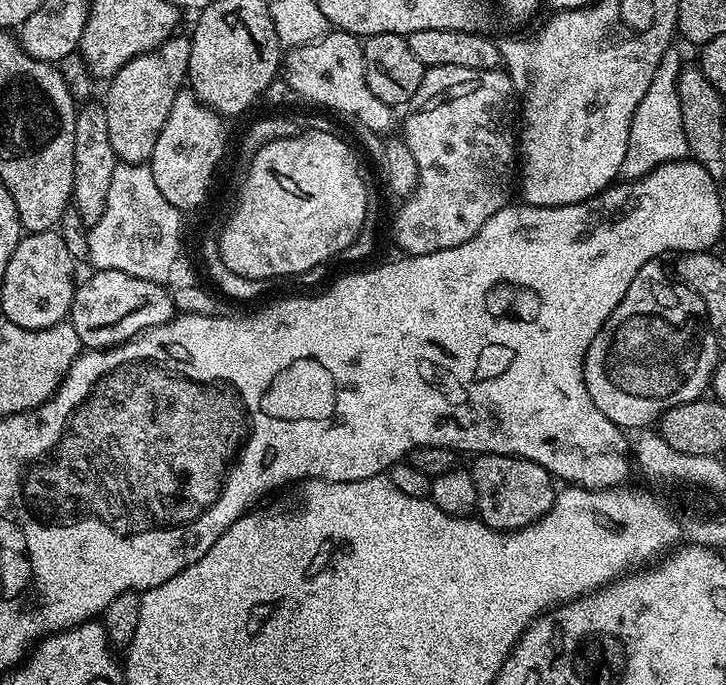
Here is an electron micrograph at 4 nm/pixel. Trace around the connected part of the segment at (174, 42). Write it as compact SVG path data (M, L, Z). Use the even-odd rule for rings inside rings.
M173 34L154 50L126 62L107 81L102 107L106 114L106 131L110 134L117 161L121 164L148 164L154 154L154 142L164 125L172 97L181 91L188 74L190 39Z

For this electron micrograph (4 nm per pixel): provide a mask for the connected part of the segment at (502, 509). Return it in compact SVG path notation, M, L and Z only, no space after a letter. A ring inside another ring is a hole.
M480 454L470 465L474 490L478 490L479 519L502 532L514 532L541 520L551 509L558 491L554 478L538 462L517 456ZM553 484L553 485L552 485Z

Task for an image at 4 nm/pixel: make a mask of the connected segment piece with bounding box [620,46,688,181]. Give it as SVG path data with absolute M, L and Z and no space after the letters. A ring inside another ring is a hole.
M669 46L660 59L660 65L654 70L654 78L650 78L650 86L646 94L642 94L642 102L638 102L638 110L634 110L634 118L630 122L630 138L626 142L626 158L622 158L620 176L625 181L641 180L646 173L652 172L659 164L682 160L688 156L686 130L682 126L682 106L678 102L678 78L682 71L680 52L676 46Z

